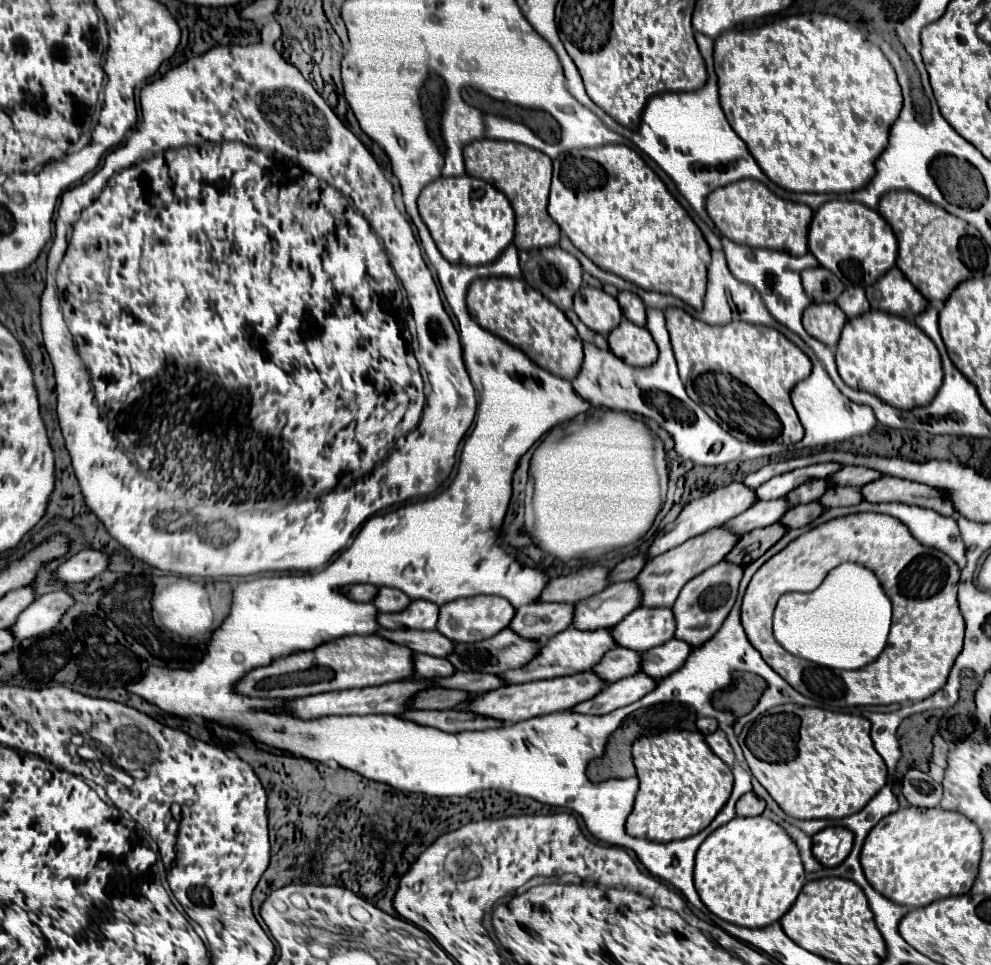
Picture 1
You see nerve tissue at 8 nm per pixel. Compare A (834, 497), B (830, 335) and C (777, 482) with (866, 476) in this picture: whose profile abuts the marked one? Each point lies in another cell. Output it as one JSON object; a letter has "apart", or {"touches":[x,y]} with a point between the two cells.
{"A":{"touches":[846,485]},"B":"apart","C":{"touches":[836,471]}}

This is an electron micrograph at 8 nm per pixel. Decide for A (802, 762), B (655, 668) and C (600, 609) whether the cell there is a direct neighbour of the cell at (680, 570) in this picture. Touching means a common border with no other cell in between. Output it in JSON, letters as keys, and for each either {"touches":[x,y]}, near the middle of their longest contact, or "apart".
{"A":"apart","B":"apart","C":{"touches":[640,590]}}

